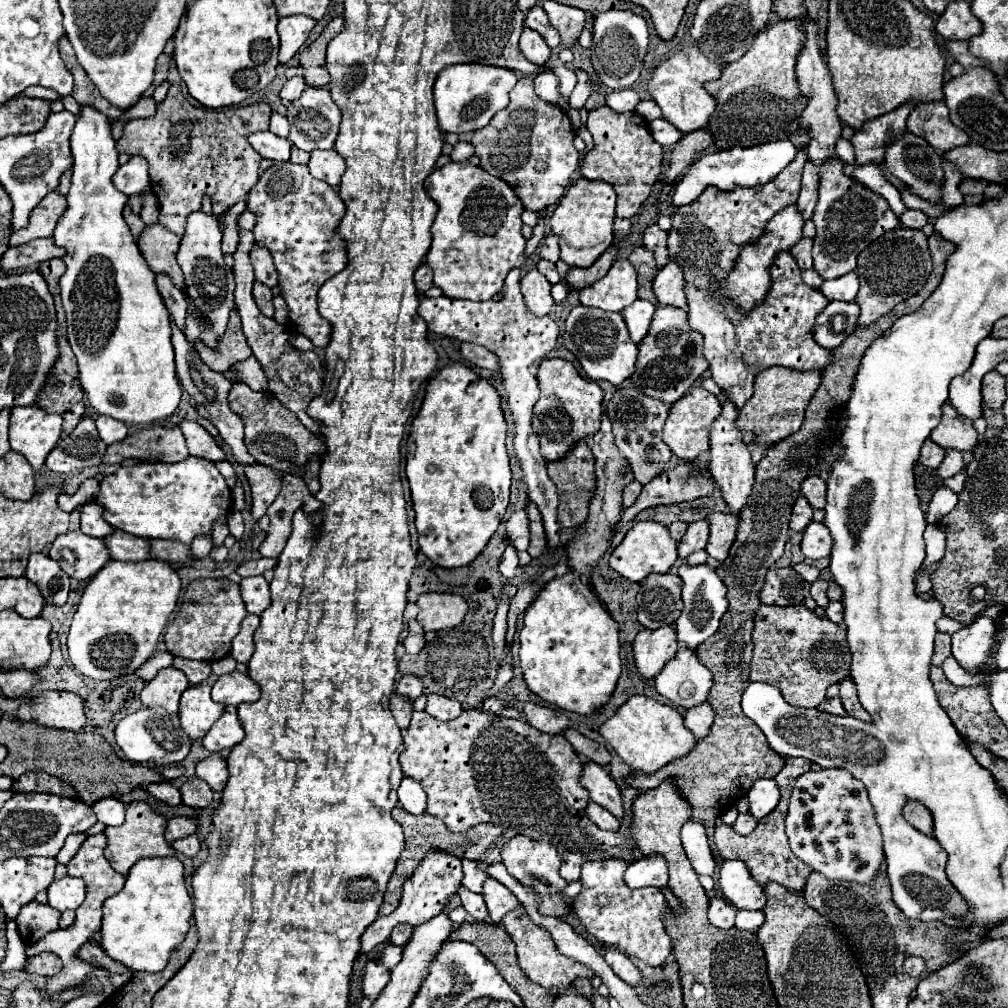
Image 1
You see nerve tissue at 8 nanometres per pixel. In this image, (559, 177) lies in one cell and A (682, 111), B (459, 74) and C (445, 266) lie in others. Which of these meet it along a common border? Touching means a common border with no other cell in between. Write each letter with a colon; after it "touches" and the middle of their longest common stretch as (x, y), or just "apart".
A: apart
B: touches (500, 109)
C: touches (504, 182)

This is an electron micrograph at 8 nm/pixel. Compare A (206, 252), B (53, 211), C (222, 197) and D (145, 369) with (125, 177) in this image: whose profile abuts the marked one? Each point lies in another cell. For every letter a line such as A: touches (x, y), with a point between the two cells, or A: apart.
A: apart
B: apart
C: touches (148, 166)
D: touches (115, 185)

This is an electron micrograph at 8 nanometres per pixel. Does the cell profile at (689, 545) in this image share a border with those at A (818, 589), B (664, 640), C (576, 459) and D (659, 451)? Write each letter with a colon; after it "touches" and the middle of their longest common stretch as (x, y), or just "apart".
A: apart
B: apart
C: apart
D: apart

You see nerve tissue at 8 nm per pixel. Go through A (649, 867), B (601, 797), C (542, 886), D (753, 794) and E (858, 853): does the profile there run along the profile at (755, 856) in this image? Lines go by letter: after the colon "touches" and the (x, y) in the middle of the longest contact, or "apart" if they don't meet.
A: apart
B: apart
C: apart
D: touches (769, 812)
E: touches (784, 825)

